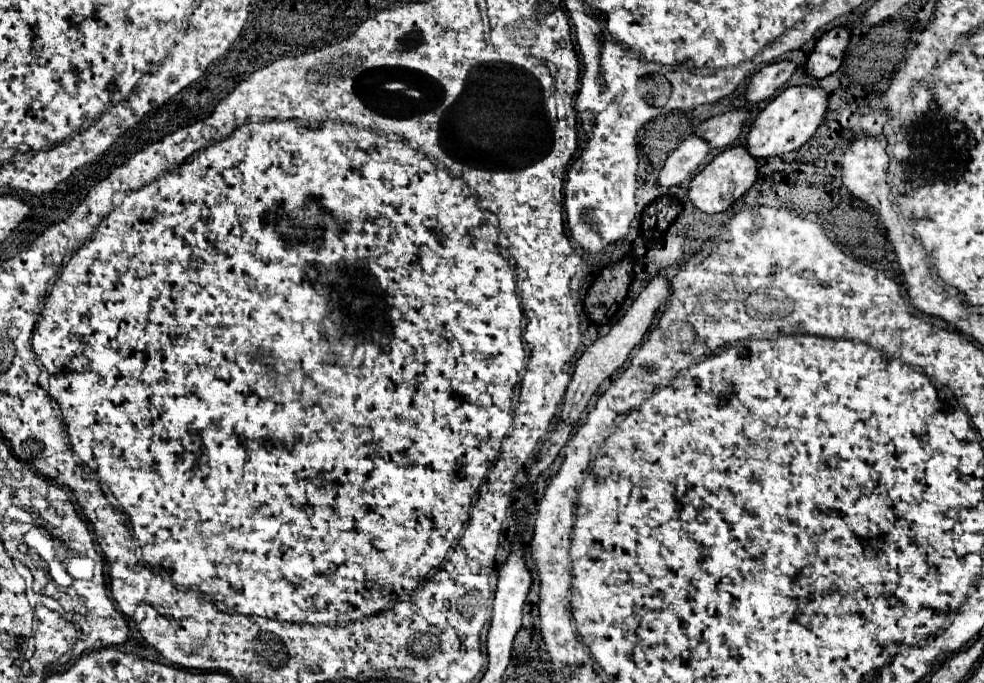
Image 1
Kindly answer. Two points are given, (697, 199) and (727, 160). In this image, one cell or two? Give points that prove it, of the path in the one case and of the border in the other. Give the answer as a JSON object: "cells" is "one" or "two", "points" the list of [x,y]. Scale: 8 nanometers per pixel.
{"cells":"one","points":[[716,165]]}

